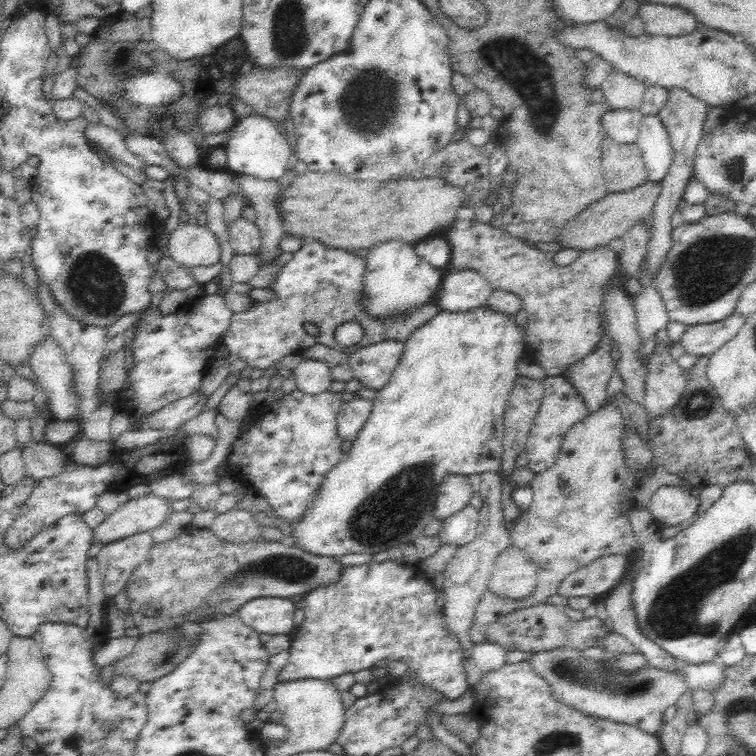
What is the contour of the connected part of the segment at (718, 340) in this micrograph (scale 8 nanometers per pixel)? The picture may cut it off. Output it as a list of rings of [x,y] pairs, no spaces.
[[[733,313],[732,315],[708,324],[688,326],[680,342],[687,354],[709,356],[732,340],[740,328],[746,324],[747,316]]]

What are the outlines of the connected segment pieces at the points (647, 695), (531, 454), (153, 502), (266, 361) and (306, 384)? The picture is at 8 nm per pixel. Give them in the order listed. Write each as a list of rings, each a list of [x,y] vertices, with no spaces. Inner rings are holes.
[[[556,648],[550,651],[534,652],[527,660],[532,672],[540,675],[556,702],[576,709],[584,717],[612,720],[618,724],[636,726],[646,732],[659,734],[664,711],[676,705],[685,693],[699,689],[714,693],[724,685],[726,666],[716,655],[710,662],[688,664],[678,672],[660,670],[651,665],[636,672],[609,670],[601,661],[586,658],[583,652],[574,648]]]
[[[564,375],[547,376],[543,380],[543,385],[544,398],[530,430],[524,452],[529,458],[527,468],[534,472],[534,474],[546,472],[558,460],[558,456],[560,456],[560,452],[563,450],[563,441],[566,434],[568,434],[568,430],[570,430],[573,424],[580,422],[589,413],[588,405],[584,403],[584,397],[580,395],[580,391]]]
[[[154,493],[129,499],[92,526],[92,542],[105,545],[139,532],[157,529],[172,513],[170,501]]]
[[[304,242],[292,253],[292,258],[280,266],[273,281],[266,286],[266,290],[272,290],[274,300],[252,301],[246,310],[234,312],[228,328],[221,334],[221,342],[227,346],[232,357],[241,358],[248,367],[266,370],[278,364],[284,356],[300,354],[314,344],[324,344],[351,355],[356,348],[383,340],[404,342],[417,327],[441,312],[433,300],[414,308],[412,314],[404,319],[368,316],[363,306],[364,272],[366,258],[360,258],[356,252],[328,248],[322,242]],[[304,321],[314,322],[319,328],[318,335],[306,333],[302,328]],[[350,321],[359,322],[364,328],[364,335],[355,347],[343,348],[334,339],[334,330]]]
[[[303,359],[292,375],[297,389],[310,396],[328,391],[334,381],[330,366],[319,360]]]

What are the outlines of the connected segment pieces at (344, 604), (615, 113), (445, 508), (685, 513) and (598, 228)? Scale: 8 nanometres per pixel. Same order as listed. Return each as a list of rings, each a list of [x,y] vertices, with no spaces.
[[[370,561],[358,566],[342,565],[338,578],[320,585],[304,596],[304,619],[289,634],[290,653],[287,666],[279,681],[320,679],[329,681],[336,676],[375,667],[382,660],[402,661],[420,682],[454,699],[469,688],[462,663],[462,652],[446,626],[443,609],[438,608],[438,593],[432,580],[415,564]]]
[[[610,109],[603,116],[607,136],[620,144],[635,143],[643,114],[639,110]]]
[[[452,474],[440,483],[432,516],[436,520],[446,520],[465,506],[470,505],[474,490],[468,475]]]
[[[662,485],[656,489],[646,508],[660,528],[679,523],[685,526],[694,520],[698,496],[689,492],[674,485]]]
[[[648,180],[637,188],[628,191],[609,193],[604,199],[593,203],[579,215],[574,216],[571,222],[561,231],[558,242],[568,248],[586,250],[596,246],[607,245],[613,239],[622,239],[636,223],[650,216],[655,208],[657,199],[662,193],[663,182]]]

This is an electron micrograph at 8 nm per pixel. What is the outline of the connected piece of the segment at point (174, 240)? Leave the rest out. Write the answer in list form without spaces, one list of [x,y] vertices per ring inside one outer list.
[[[192,220],[180,224],[170,234],[166,253],[183,267],[194,268],[220,261],[221,249],[216,236],[207,227],[201,228]]]

